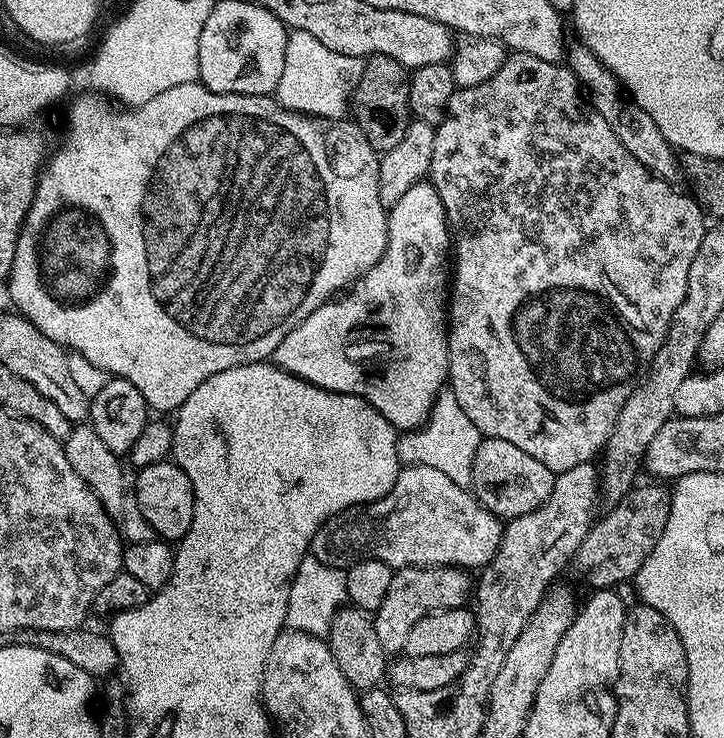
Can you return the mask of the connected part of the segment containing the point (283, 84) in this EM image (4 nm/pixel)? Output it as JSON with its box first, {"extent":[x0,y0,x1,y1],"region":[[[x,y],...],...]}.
{"extent":[274,31,364,120],"region":[[[289,31],[286,42],[286,62],[282,66],[282,78],[274,96],[284,108],[303,112],[306,116],[319,116],[321,120],[338,120],[349,111],[352,91],[362,78],[364,60],[347,56],[322,46],[314,34]]]}

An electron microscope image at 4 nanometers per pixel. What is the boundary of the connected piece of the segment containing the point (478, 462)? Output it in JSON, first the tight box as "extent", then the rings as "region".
{"extent":[470,436,555,522],"region":[[[490,436],[481,439],[478,454],[474,454],[470,491],[486,511],[507,522],[538,510],[538,506],[550,498],[555,481],[554,473],[546,470],[538,458],[530,458],[530,454],[526,454],[526,450],[518,450],[514,442],[502,442],[502,438]]]}

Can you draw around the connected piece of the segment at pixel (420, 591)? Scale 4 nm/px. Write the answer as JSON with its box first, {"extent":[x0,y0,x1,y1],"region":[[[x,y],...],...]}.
{"extent":[371,566,474,654],"region":[[[433,566],[430,568],[402,568],[393,571],[390,591],[382,601],[382,606],[371,617],[374,633],[378,636],[379,645],[387,654],[400,654],[404,651],[406,634],[422,617],[430,612],[439,612],[442,608],[463,608],[469,603],[474,592],[474,580],[465,569],[459,566]]]}

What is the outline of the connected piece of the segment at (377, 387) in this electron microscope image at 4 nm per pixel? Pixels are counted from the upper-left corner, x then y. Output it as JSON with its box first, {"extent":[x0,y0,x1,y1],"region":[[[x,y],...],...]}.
{"extent":[274,182,450,433],"region":[[[430,182],[415,184],[406,192],[405,197],[397,202],[395,206],[387,209],[388,213],[388,245],[380,259],[373,268],[361,276],[355,284],[351,285],[349,294],[345,300],[341,298],[333,299],[327,304],[323,304],[310,318],[306,318],[286,338],[282,338],[280,345],[276,347],[274,353],[275,363],[283,372],[289,372],[291,376],[297,376],[300,380],[310,382],[319,388],[325,388],[331,392],[341,392],[362,398],[370,402],[390,422],[393,428],[401,433],[411,432],[412,429],[420,427],[427,420],[432,403],[440,395],[448,379],[448,318],[446,315],[446,285],[450,280],[450,233],[448,231],[448,219],[446,210],[442,206],[442,198],[438,198],[438,190]]]}

